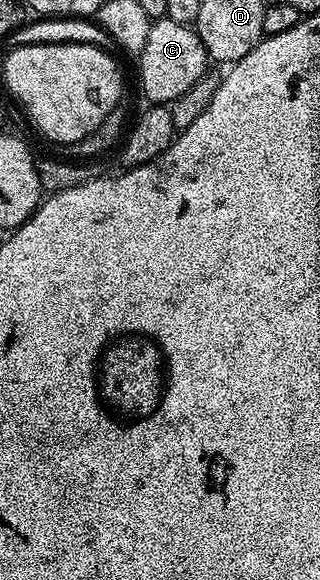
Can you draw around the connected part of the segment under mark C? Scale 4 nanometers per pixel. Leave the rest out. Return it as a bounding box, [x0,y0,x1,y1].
[137,18,207,105]

